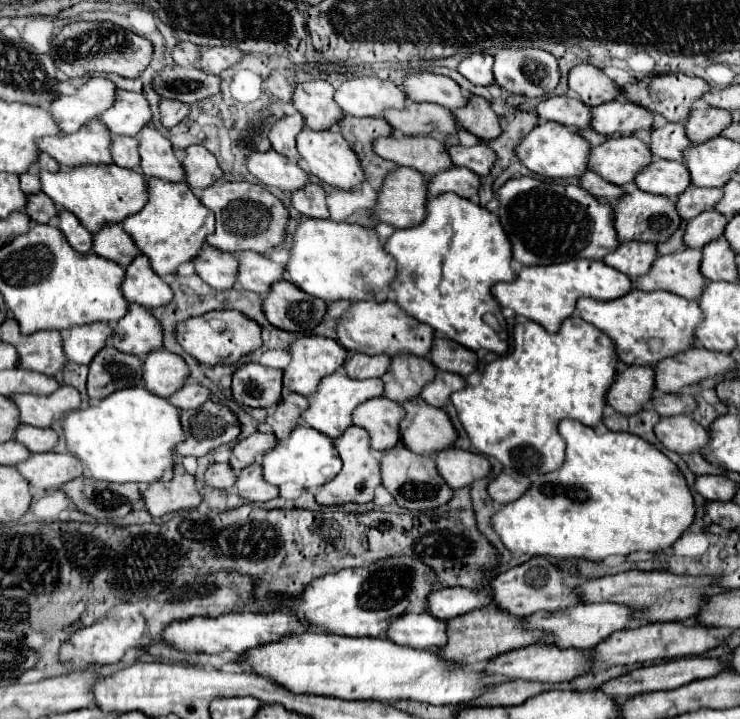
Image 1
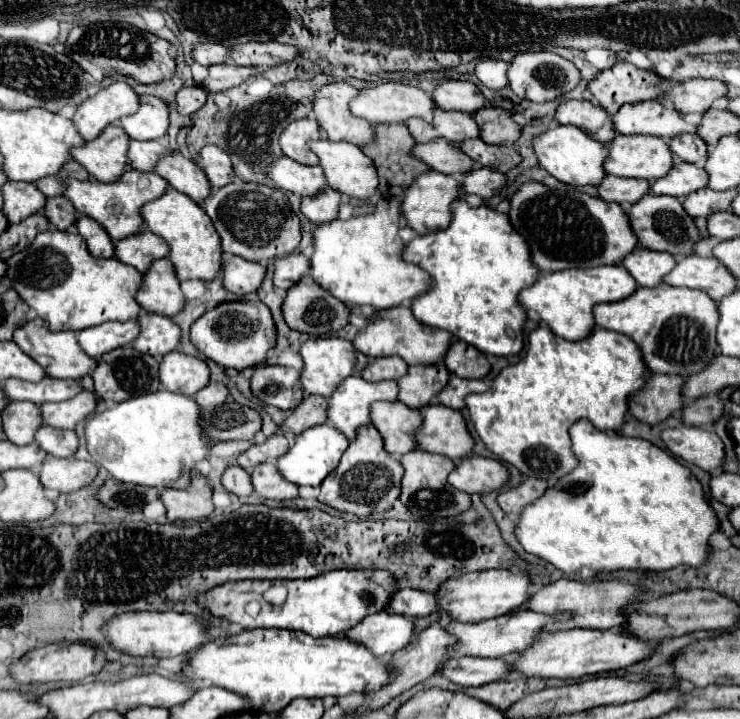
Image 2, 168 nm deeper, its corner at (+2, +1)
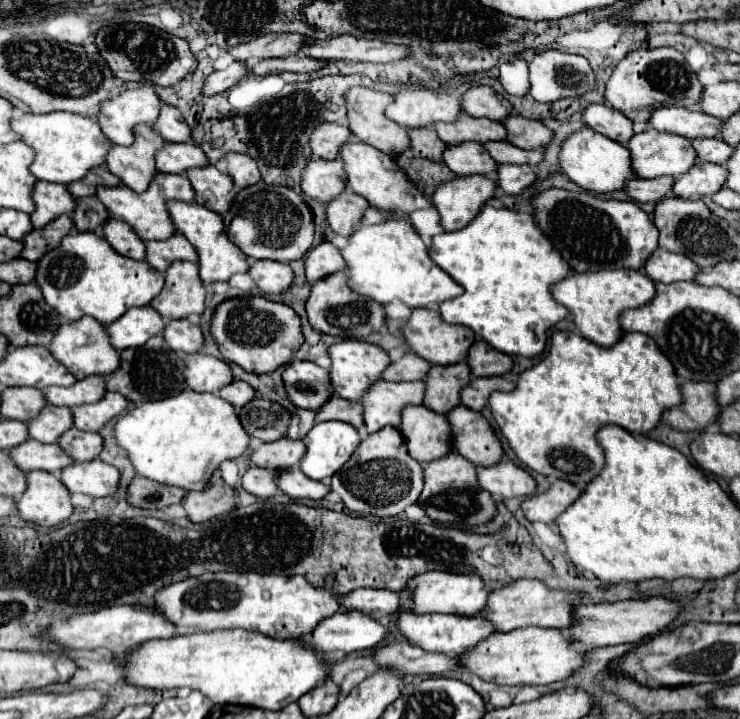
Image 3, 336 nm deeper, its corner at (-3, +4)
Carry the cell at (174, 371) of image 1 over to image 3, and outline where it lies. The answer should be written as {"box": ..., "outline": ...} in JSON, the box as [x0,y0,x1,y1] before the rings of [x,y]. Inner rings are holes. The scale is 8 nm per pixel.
{"box":[184,353,232,393],"outline":[[[194,353],[194,355],[186,355],[184,361],[186,361],[186,369],[184,369],[186,385],[192,391],[218,393],[224,385],[232,381],[232,371],[228,363],[222,359]]]}

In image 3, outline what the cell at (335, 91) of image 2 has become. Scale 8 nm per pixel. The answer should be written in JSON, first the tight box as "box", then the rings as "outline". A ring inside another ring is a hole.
{"box":[344,87,408,157],"outline":[[[352,87],[344,93],[344,101],[346,101],[348,129],[362,143],[368,143],[368,145],[376,147],[378,151],[382,151],[390,157],[398,157],[408,147],[408,129],[396,125],[394,121],[386,119],[386,115],[384,115],[386,105],[392,103],[392,97],[388,93],[378,93],[378,91],[366,89],[366,87]]]}

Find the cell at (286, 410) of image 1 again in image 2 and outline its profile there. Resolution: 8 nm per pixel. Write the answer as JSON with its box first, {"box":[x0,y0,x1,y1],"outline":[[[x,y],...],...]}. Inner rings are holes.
{"box":[281,396,329,434],"outline":[[[305,396],[303,402],[287,416],[281,428],[291,428],[293,432],[301,434],[311,426],[327,422],[327,408],[329,402],[323,396]]]}

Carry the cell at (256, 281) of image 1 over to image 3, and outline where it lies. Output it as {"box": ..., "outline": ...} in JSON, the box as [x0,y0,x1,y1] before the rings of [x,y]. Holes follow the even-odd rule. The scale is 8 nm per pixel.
{"box":[304,243,346,283],"outline":[[[320,243],[312,247],[304,257],[304,271],[308,283],[316,283],[336,271],[346,271],[346,263],[332,243]]]}

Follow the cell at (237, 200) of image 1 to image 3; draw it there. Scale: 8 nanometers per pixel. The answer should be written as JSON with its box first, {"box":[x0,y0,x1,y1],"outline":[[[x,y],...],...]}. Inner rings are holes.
{"box":[224,181,314,263],"outline":[[[262,181],[250,185],[250,187],[244,187],[242,191],[236,193],[232,207],[224,215],[226,227],[230,225],[234,215],[252,221],[258,231],[256,247],[260,247],[260,251],[256,251],[256,247],[244,247],[246,255],[252,259],[272,259],[272,261],[280,261],[280,263],[290,263],[294,259],[302,259],[312,245],[314,223],[312,223],[310,207],[304,203],[304,199],[298,193],[294,193],[288,187],[268,185]]]}

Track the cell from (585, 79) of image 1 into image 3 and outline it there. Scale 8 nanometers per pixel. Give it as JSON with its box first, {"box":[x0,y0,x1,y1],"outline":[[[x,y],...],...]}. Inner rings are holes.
{"box":[606,47,702,121],"outline":[[[672,47],[660,49],[636,49],[630,51],[612,71],[606,81],[606,99],[608,103],[624,113],[632,121],[648,121],[650,113],[660,105],[678,105],[678,107],[694,107],[698,105],[702,93],[702,85],[696,79],[682,57]]]}

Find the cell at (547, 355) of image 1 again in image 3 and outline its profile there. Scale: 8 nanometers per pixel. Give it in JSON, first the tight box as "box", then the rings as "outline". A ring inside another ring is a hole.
{"box":[488,331,680,489],"outline":[[[554,331],[544,359],[522,371],[512,391],[494,391],[488,399],[488,409],[492,411],[500,433],[508,439],[512,451],[528,469],[570,481],[582,489],[604,467],[604,453],[594,439],[598,425],[614,423],[628,431],[646,433],[656,427],[664,409],[670,409],[678,403],[680,385],[676,381],[672,363],[644,333],[624,333],[624,337],[620,337],[620,341],[612,347],[600,347],[578,333]]]}

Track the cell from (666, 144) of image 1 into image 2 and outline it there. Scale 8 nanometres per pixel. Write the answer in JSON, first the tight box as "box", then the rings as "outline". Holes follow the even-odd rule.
{"box":[669,134,707,164],"outline":[[[681,134],[669,142],[671,152],[683,162],[703,164],[707,160],[707,144],[697,134]]]}

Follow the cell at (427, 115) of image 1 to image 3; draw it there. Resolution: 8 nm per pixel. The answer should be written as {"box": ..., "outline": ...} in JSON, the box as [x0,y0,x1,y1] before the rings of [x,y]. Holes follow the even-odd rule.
{"box":[432,113,506,145],"outline":[[[460,113],[458,121],[436,123],[432,127],[446,145],[456,145],[462,141],[476,141],[476,143],[502,141],[506,137],[506,129],[500,121],[492,121],[486,117],[476,119],[466,113]]]}

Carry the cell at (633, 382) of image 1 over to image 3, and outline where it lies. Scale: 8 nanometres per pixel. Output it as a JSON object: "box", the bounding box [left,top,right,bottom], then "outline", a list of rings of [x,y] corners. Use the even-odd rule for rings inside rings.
{"box":[662,381,718,431],"outline":[[[686,381],[680,385],[682,403],[662,413],[662,421],[672,429],[700,431],[718,417],[718,403],[714,399],[714,383]]]}

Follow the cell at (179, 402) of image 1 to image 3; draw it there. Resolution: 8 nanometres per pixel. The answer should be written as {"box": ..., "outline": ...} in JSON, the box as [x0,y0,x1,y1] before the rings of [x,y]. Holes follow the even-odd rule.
{"box":[218,379,254,407],"outline":[[[234,379],[230,385],[226,385],[224,389],[220,389],[218,395],[224,401],[230,401],[234,407],[242,407],[242,405],[246,405],[254,397],[254,389],[248,383]]]}

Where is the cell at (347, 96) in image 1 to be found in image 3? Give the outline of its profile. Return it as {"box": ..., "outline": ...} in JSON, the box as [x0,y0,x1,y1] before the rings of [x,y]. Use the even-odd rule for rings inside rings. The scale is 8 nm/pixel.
{"box":[386,89,462,127],"outline":[[[404,89],[392,95],[394,101],[386,107],[386,117],[390,117],[394,123],[404,127],[428,127],[436,121],[454,121],[458,113],[462,111],[460,101],[444,91],[432,91],[432,89]]]}

